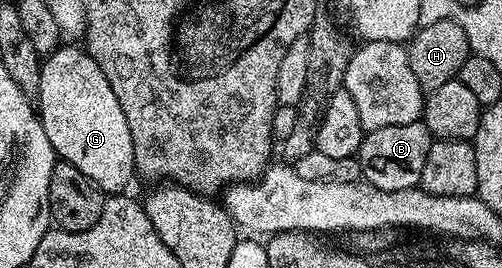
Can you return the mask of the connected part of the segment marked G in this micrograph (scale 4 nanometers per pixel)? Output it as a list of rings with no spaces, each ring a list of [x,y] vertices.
[[[63,44],[54,52],[45,54],[40,71],[40,87],[36,94],[36,112],[42,121],[44,135],[48,135],[48,143],[52,143],[55,154],[61,160],[72,163],[72,167],[76,167],[102,193],[118,195],[136,177],[132,131],[128,127],[128,119],[124,119],[124,111],[120,111],[120,103],[104,71],[100,71],[85,48],[73,49],[70,45],[73,44]]]

